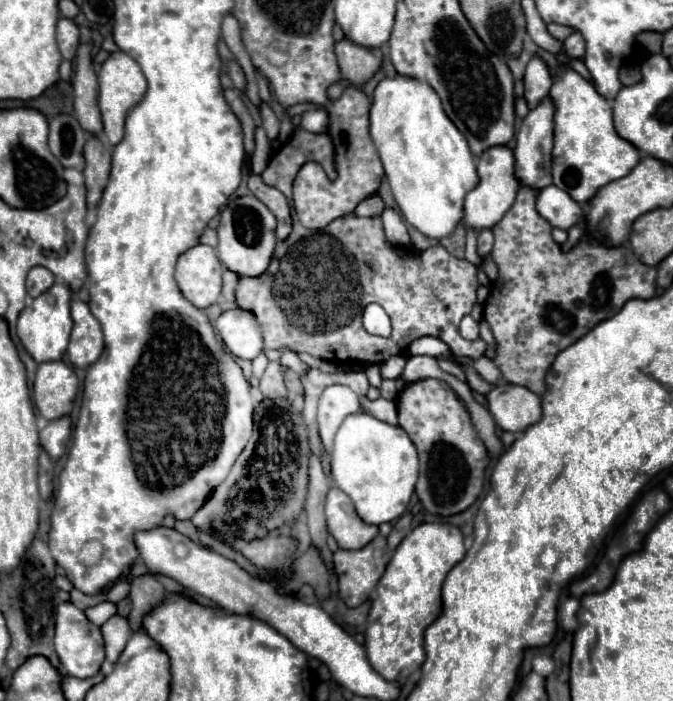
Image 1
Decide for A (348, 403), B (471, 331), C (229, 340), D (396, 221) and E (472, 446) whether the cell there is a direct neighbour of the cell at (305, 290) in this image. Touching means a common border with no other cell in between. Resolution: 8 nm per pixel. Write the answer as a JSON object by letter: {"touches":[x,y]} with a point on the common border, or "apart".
{"A":"apart","B":{"touches":[461,334]},"C":{"touches":[257,322]},"D":{"touches":[387,237]},"E":"apart"}

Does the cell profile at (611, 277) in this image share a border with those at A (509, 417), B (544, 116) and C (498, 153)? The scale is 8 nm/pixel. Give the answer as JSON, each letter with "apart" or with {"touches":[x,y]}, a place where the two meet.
{"A":{"touches":[522,386]},"B":{"touches":[529,188]},"C":{"touches":[507,209]}}

